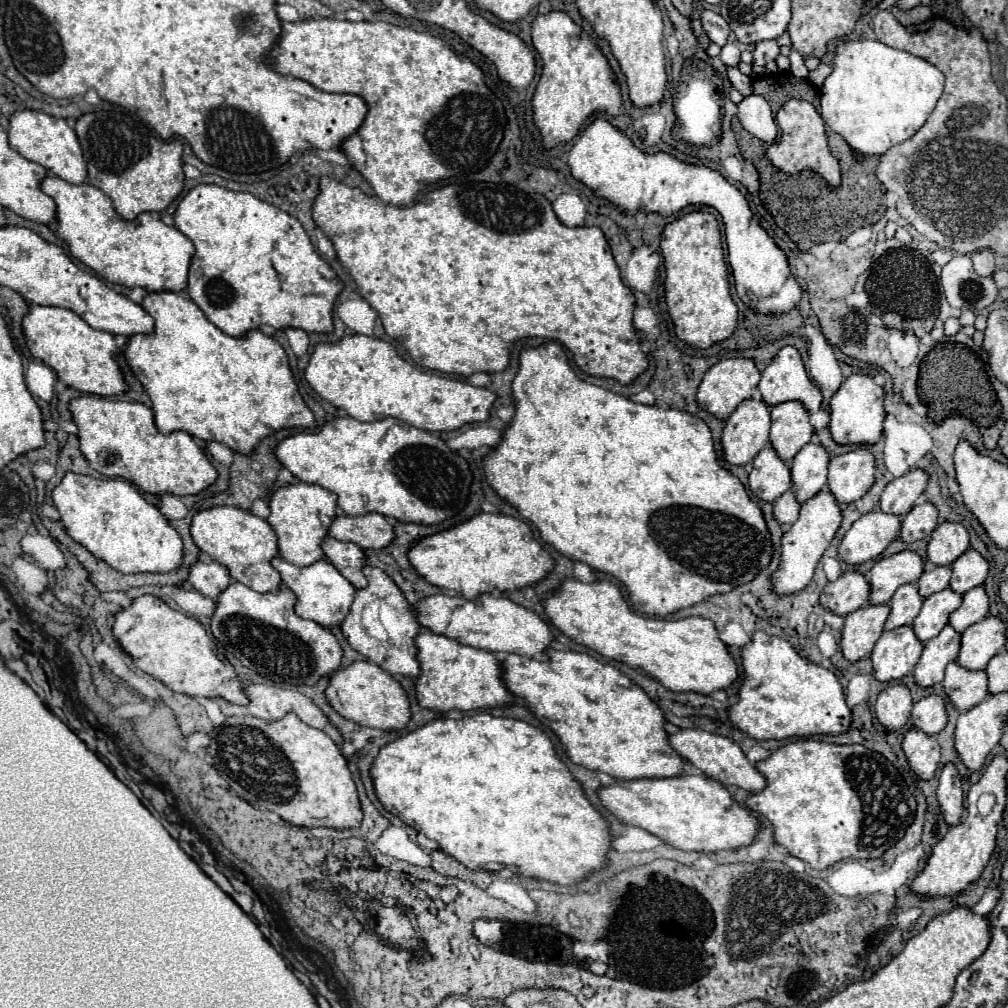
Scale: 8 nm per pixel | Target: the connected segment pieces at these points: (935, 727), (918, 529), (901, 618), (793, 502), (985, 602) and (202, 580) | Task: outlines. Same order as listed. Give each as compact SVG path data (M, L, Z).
M928 694L914 704L912 720L910 720L914 728L924 730L926 734L938 734L946 726L946 722L948 722L946 704L940 696Z
M930 502L916 504L904 518L900 528L900 538L904 542L916 542L926 538L938 524L938 510Z
M904 584L900 586L892 600L890 600L890 616L884 624L886 630L892 630L892 628L898 628L898 626L906 626L906 624L912 624L914 618L918 616L920 608L922 608L922 602L924 598L920 596L916 584Z
M792 490L784 492L774 502L774 518L784 526L794 524L798 520L798 514L800 514L800 502L796 500L796 494Z
M984 586L968 590L962 598L964 598L962 606L958 610L954 610L948 620L948 624L952 624L952 628L956 632L964 632L968 626L984 620L988 616L988 608L990 608L990 598L988 598Z
M196 562L190 570L188 582L194 590L210 596L212 600L216 600L220 596L220 592L224 592L224 588L228 588L230 584L230 576L228 576L228 568L224 568L222 564L216 562Z

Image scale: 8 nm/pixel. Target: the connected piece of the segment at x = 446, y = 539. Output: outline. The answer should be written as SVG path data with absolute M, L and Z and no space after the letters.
M482 512L450 530L422 538L410 548L408 558L430 584L476 600L476 596L492 590L508 592L534 586L554 570L554 558L532 536L534 532L524 520Z

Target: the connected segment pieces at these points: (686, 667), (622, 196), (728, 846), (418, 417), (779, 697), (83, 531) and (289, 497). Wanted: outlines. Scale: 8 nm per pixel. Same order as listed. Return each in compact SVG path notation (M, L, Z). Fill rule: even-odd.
M564 580L562 588L550 596L544 606L552 624L578 644L596 650L604 658L624 662L632 668L638 666L674 692L712 694L714 690L732 686L738 678L738 666L728 646L720 640L712 620L660 620L636 614L628 608L614 582L598 580L584 584L578 580Z
M596 118L580 134L578 142L570 150L568 166L576 180L590 186L598 196L610 200L626 214L658 212L670 216L688 204L706 204L716 208L724 218L728 262L732 266L740 300L764 314L784 314L800 302L802 290L790 272L788 256L760 226L746 196L720 172L702 164L682 162L668 152L642 152L624 132L604 118Z
M700 774L700 776L678 776L678 778L642 778L624 784L612 784L600 788L602 804L624 824L638 826L662 842L694 852L718 852L718 850L738 850L754 842L760 820L752 810L740 806L726 786Z
M344 336L338 344L318 344L314 348L314 354L308 362L306 368L306 380L308 384L330 404L336 408L346 410L352 418L362 420L362 422L374 422L382 418L396 418L400 422L406 422L414 428L428 430L428 432L450 432L458 430L464 424L474 424L474 422L486 422L490 420L490 410L492 404L496 402L496 394L488 388L478 388L472 386L464 380L458 380L448 375L434 371L420 370L412 364L408 364L404 358L396 354L392 344L378 340L378 338L368 338L368 336Z
M754 632L752 642L742 648L742 666L746 680L738 694L738 704L730 708L730 722L750 734L756 740L784 740L784 738L806 738L818 734L844 734L852 724L852 710L846 704L846 696L836 674L822 668L806 658L802 658L786 640L778 636L768 636L764 632Z
M68 472L52 492L52 500L68 536L118 572L172 572L182 564L184 548L180 534L172 528L164 514L154 504L146 502L140 490L126 480L96 480L92 476Z
M296 482L276 490L270 498L270 518L268 524L278 536L278 550L284 560L300 568L324 560L322 540L328 536L328 528L336 518L336 494L324 490L316 484Z

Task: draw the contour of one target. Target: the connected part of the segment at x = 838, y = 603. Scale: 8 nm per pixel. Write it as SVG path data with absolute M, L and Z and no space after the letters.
M858 570L844 572L836 582L828 582L820 594L820 604L832 612L846 616L868 604L870 584Z

